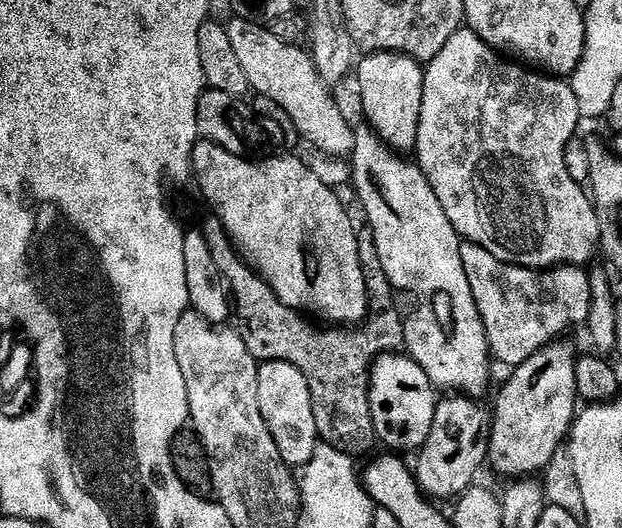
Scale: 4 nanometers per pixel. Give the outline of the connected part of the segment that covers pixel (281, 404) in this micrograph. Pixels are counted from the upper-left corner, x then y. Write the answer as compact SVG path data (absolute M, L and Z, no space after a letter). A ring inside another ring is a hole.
M267 360L259 363L258 381L260 382L260 414L264 414L264 422L268 422L268 430L272 430L272 438L276 438L276 450L280 450L280 458L289 464L291 469L301 469L316 454L320 437L316 430L316 414L312 414L312 394L308 390L308 378L292 366L292 362Z

